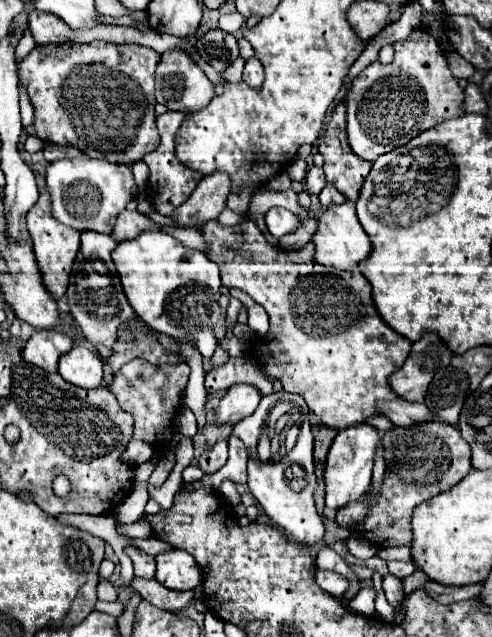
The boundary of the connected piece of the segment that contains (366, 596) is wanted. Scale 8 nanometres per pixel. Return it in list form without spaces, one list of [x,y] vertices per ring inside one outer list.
[[[373,585],[369,587],[361,587],[361,591],[357,593],[355,599],[351,599],[347,605],[351,611],[357,611],[359,615],[373,615],[375,613],[375,597],[377,597],[377,591]]]

